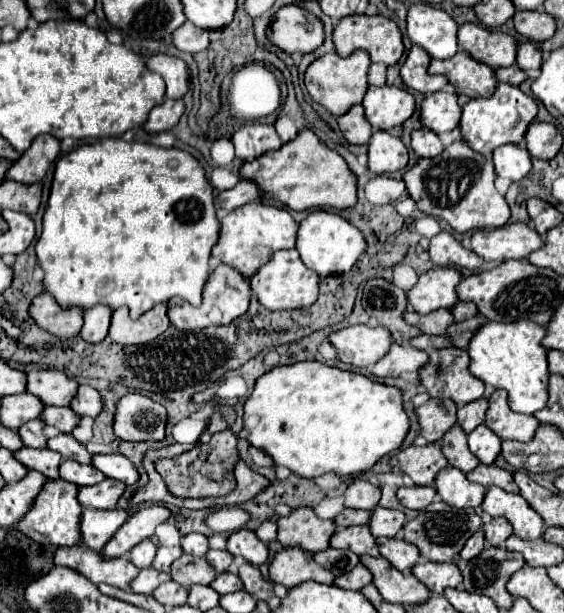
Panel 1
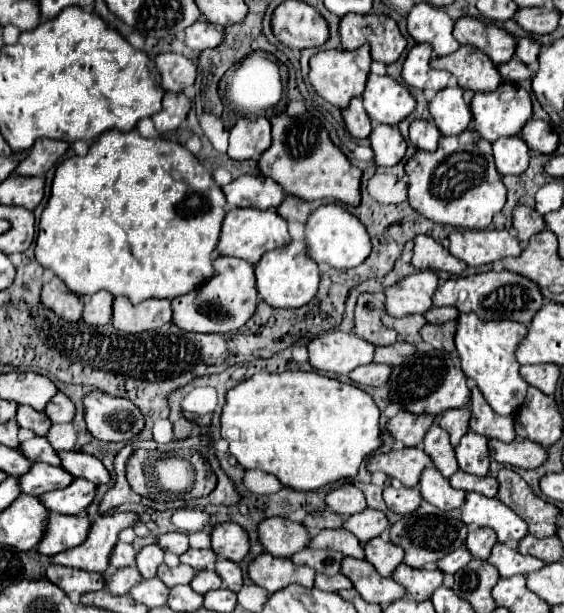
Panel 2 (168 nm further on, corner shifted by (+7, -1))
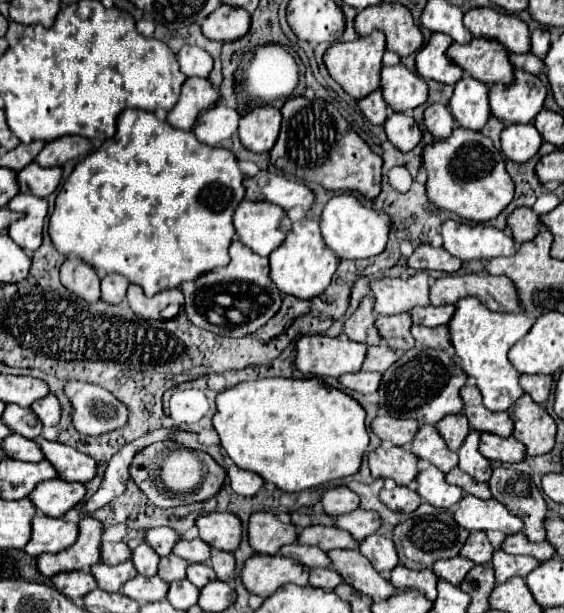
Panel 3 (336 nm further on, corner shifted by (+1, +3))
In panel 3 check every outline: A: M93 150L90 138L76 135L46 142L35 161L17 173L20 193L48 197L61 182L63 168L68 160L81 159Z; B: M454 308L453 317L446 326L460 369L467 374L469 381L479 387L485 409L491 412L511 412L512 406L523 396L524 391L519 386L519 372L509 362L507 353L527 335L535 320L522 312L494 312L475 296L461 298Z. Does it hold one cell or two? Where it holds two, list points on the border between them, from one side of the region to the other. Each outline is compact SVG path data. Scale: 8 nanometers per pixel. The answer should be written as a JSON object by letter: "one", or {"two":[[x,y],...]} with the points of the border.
{"A":{"two":[[34,161],[43,166],[61,166]]},"B":"one"}

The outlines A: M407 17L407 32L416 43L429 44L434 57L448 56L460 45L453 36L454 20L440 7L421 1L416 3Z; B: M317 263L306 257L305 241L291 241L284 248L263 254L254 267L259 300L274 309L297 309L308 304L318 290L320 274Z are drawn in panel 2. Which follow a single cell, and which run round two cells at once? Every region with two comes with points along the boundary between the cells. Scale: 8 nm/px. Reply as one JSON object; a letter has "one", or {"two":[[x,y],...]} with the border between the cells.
{"A":"one","B":"one"}

